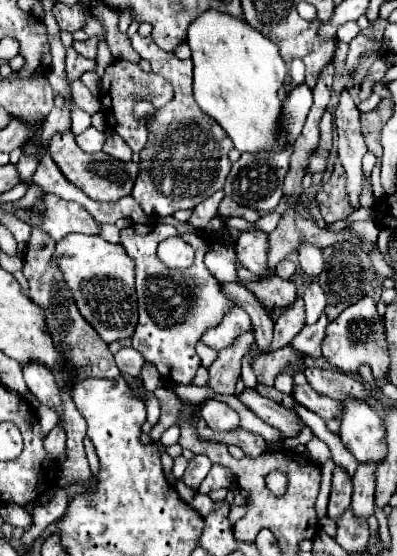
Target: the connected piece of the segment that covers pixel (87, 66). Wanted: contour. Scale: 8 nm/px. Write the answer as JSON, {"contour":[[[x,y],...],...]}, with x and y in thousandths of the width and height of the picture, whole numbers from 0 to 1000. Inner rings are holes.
{"contour":[[[156,58],[156,79],[166,86],[166,129],[171,129],[176,144],[191,144],[212,129],[242,122],[242,108],[222,108],[181,90],[181,65],[171,58]]]}

